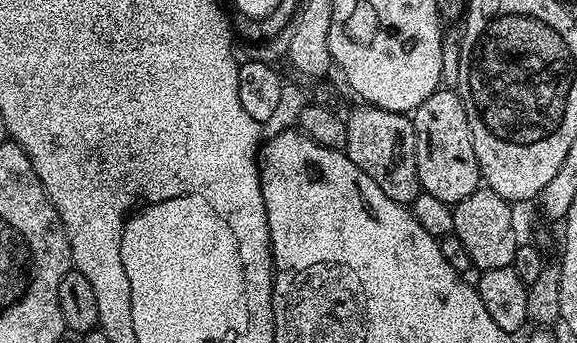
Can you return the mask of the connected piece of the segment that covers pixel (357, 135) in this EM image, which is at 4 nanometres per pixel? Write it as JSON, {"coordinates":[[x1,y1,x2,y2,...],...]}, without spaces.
{"coordinates":[[359,104,350,115,346,115,346,153,365,176,369,176,389,196,389,200,409,204,421,193,418,178,415,176,415,133,411,118,397,110,386,110,380,106]]}

